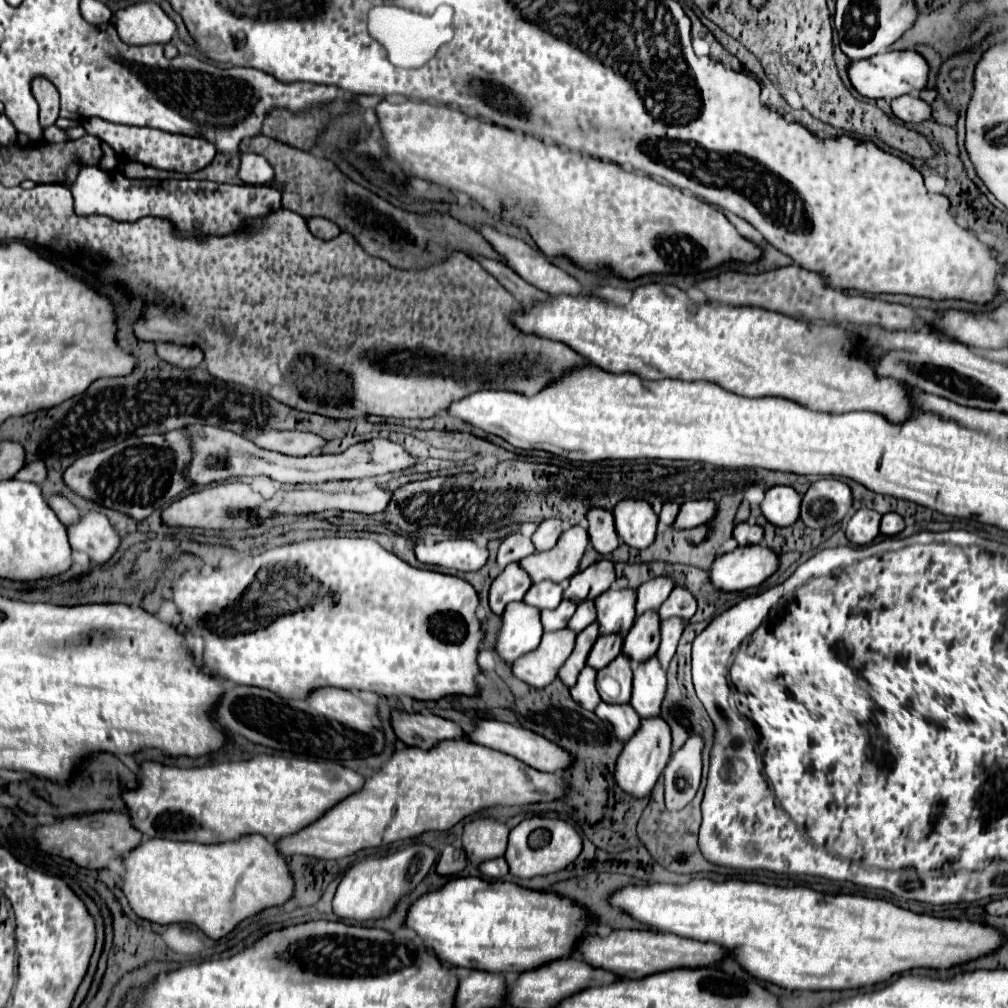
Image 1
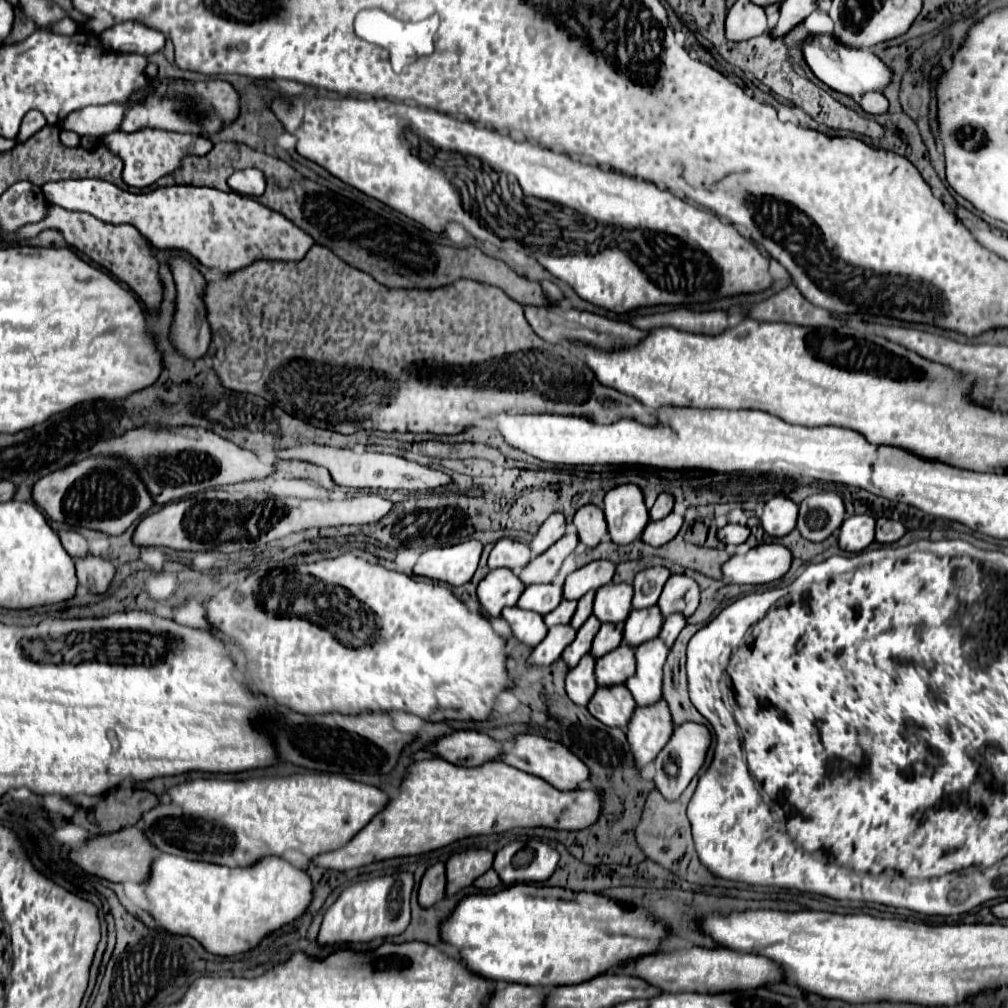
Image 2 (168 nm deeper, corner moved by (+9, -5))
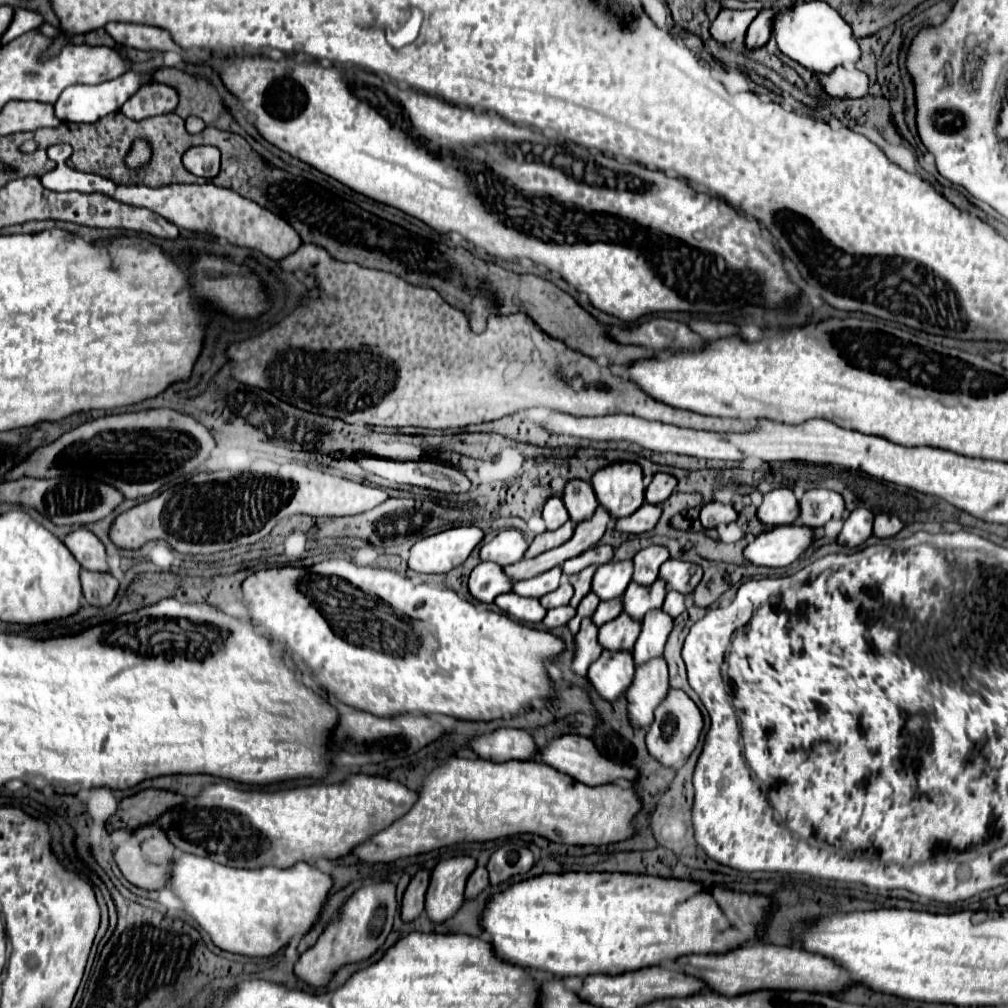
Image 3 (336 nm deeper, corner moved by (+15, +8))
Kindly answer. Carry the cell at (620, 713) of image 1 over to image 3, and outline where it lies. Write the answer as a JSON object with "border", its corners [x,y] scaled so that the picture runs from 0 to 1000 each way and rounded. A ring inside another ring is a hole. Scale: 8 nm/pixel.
{"border":[[[596,648],[596,652],[586,658],[582,674],[588,684],[600,693],[610,695],[626,680],[630,670],[626,648]]]}

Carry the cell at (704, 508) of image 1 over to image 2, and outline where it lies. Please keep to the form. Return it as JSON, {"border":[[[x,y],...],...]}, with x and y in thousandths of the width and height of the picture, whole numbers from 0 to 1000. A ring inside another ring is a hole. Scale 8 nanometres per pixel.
{"border":[[[666,508],[662,514],[656,514],[654,518],[644,518],[642,526],[638,526],[636,530],[636,536],[644,542],[658,542],[672,532],[676,520],[678,520],[678,512]]]}

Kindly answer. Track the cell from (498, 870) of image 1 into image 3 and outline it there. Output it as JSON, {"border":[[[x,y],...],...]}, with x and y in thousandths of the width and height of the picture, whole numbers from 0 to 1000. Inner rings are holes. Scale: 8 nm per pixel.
{"border":[[[473,860],[467,870],[463,872],[463,882],[461,882],[461,890],[463,892],[469,892],[473,886],[477,886],[485,876],[485,868],[483,868],[483,862],[481,860]]]}

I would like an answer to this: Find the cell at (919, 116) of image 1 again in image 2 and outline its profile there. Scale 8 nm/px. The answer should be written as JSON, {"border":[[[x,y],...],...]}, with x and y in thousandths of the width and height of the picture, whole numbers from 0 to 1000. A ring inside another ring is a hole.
{"border":[[[860,91],[854,95],[852,105],[860,111],[860,113],[876,113],[882,107],[880,97],[874,91]]]}

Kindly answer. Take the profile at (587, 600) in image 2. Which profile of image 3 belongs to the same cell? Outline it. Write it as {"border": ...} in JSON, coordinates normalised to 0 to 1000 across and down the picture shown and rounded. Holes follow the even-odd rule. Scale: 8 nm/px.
{"border":[[[582,563],[576,568],[566,572],[566,580],[570,582],[570,590],[568,590],[566,598],[564,598],[566,602],[572,602],[574,596],[586,586],[586,572],[588,572],[588,568],[590,568],[590,563]]]}

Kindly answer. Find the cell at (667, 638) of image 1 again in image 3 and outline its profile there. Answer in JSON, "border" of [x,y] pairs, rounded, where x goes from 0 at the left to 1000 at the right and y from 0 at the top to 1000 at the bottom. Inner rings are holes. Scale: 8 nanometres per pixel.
{"border":[[[664,586],[662,592],[660,592],[660,598],[658,598],[658,606],[666,612],[672,612],[676,606],[680,604],[680,598],[678,598],[678,590],[676,588],[668,588]]]}

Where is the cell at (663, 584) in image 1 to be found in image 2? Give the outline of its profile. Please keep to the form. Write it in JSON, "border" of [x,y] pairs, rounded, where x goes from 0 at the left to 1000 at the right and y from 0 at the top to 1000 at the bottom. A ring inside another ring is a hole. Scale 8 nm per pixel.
{"border":[[[658,562],[640,563],[630,571],[630,591],[628,591],[628,603],[644,603],[652,599],[656,585],[660,577],[664,575],[666,567]]]}

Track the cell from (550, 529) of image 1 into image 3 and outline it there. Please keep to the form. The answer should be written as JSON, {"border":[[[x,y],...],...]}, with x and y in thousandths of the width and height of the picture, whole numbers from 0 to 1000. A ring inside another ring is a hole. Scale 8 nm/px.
{"border":[[[555,493],[543,495],[543,499],[539,503],[539,517],[543,521],[543,527],[555,525],[563,515],[564,515],[564,509],[563,509],[559,497]]]}

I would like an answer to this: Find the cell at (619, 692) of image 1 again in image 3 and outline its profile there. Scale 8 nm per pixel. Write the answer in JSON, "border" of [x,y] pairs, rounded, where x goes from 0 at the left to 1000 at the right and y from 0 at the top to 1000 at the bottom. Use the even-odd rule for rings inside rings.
{"border":[[[616,608],[610,616],[604,616],[594,624],[594,640],[600,646],[628,646],[634,624],[634,616],[628,616],[622,608]]]}

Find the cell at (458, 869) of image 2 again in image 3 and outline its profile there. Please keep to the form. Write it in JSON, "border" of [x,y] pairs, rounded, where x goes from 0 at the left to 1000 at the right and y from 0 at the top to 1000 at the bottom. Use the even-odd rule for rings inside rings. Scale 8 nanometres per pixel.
{"border":[[[445,850],[434,856],[434,860],[428,866],[428,878],[424,882],[424,908],[428,914],[441,914],[459,896],[459,884],[461,874],[465,866],[471,862],[469,850]]]}

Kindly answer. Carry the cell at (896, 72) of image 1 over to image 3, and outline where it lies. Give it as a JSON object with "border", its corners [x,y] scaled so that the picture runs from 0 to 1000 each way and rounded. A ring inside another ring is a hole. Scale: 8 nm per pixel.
{"border":[[[816,1],[795,3],[779,13],[773,13],[773,19],[767,23],[767,37],[775,53],[811,74],[820,74],[836,64],[848,64],[854,59],[854,47],[846,37],[844,27]]]}

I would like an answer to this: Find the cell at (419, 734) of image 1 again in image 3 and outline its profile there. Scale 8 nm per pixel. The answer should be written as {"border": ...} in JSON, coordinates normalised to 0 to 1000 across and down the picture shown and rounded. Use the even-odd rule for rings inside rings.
{"border":[[[491,723],[481,729],[471,729],[465,735],[465,743],[477,753],[497,757],[505,753],[525,755],[529,753],[529,743],[533,743],[533,739],[519,723]]]}

